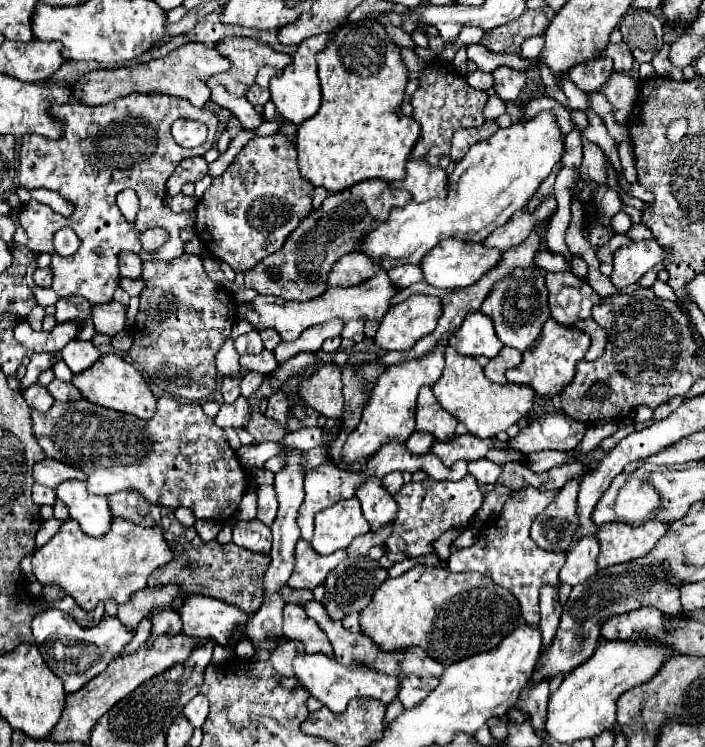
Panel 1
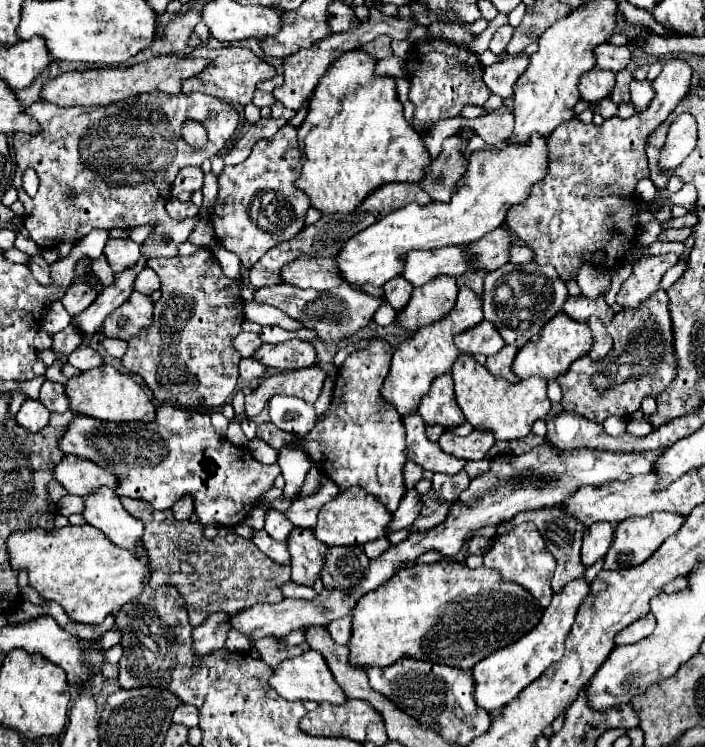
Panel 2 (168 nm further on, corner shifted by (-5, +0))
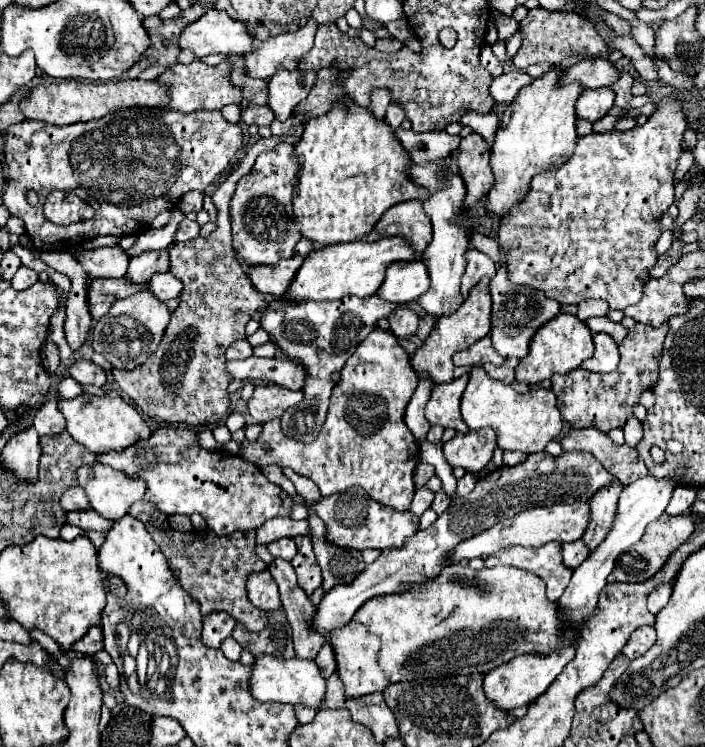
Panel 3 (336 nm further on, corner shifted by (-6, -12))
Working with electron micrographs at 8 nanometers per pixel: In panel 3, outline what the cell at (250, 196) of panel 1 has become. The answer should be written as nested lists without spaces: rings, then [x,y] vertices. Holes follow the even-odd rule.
[[[280,142],[274,150],[258,156],[250,174],[242,176],[230,202],[232,248],[248,266],[270,266],[294,256],[294,246],[302,238],[292,216],[294,178],[300,170],[292,144]]]

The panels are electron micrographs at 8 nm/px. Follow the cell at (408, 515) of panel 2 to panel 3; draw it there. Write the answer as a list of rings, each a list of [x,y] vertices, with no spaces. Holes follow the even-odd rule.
[[[418,488],[416,494],[414,494],[414,500],[412,500],[412,506],[410,506],[410,512],[416,514],[416,516],[422,516],[430,504],[434,500],[434,494],[428,490],[428,488]]]

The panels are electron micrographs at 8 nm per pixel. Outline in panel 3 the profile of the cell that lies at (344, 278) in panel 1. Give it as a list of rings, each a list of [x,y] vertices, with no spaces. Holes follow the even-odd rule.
[[[294,254],[288,260],[280,260],[278,264],[270,268],[250,268],[250,280],[256,286],[258,292],[264,294],[274,294],[278,298],[284,298],[290,290],[290,284],[302,266],[304,256]]]

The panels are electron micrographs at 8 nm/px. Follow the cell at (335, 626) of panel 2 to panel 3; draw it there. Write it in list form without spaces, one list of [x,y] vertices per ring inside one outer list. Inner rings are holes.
[[[326,640],[324,642],[324,646],[320,648],[320,652],[318,652],[318,656],[316,656],[316,664],[320,666],[320,670],[322,670],[322,676],[324,678],[328,678],[334,670],[336,670],[336,656],[334,656],[334,648],[332,648],[332,644]]]

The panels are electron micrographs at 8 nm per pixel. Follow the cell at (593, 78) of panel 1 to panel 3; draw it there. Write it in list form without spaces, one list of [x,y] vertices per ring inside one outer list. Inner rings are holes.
[[[584,88],[578,102],[576,102],[576,114],[578,118],[584,118],[588,122],[596,122],[608,114],[608,110],[614,106],[614,90],[612,88]]]

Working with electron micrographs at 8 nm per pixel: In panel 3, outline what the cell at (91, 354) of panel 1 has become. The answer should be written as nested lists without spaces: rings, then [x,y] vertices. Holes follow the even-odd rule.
[[[78,360],[70,366],[70,376],[80,384],[94,384],[104,386],[106,374],[100,366],[96,366],[92,360]]]

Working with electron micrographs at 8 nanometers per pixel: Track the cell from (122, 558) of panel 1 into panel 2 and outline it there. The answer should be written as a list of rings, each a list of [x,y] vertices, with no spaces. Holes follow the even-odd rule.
[[[63,526],[53,530],[17,530],[7,542],[9,562],[15,572],[27,570],[29,586],[33,586],[43,600],[57,602],[73,622],[101,624],[107,614],[117,614],[121,606],[141,594],[143,584],[151,576],[147,552],[135,558],[133,552],[113,546],[97,528]]]

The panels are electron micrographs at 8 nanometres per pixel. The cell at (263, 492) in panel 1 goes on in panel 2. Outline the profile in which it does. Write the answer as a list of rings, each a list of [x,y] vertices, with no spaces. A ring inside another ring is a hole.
[[[267,510],[267,516],[265,516],[265,532],[269,532],[269,536],[273,540],[285,542],[291,530],[293,530],[293,524],[285,518],[283,512]]]

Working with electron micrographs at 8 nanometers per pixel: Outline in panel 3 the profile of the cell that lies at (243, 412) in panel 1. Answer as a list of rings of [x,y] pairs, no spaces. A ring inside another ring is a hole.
[[[260,384],[256,386],[252,400],[248,402],[248,412],[254,420],[264,424],[282,416],[282,412],[286,412],[290,406],[296,406],[302,396],[302,390],[294,392],[278,384]]]

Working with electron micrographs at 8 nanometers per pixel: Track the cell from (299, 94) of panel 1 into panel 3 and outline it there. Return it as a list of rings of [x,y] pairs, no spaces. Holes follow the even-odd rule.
[[[314,70],[276,72],[268,82],[268,88],[270,88],[268,106],[272,108],[276,118],[284,122],[292,116],[292,110],[308,96],[314,84],[316,84]]]

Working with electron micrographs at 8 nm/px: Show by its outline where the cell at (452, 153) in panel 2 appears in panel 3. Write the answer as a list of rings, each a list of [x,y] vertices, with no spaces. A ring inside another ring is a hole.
[[[476,132],[462,138],[460,150],[452,152],[450,158],[456,162],[458,172],[466,186],[466,198],[462,202],[464,208],[472,208],[478,200],[482,200],[492,188],[492,168],[490,154],[486,142]]]

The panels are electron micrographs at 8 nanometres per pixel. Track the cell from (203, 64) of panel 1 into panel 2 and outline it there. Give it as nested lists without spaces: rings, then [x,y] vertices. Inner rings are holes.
[[[157,56],[147,62],[139,62],[131,68],[95,68],[85,72],[65,72],[57,78],[49,80],[41,88],[41,100],[57,104],[57,106],[107,106],[143,92],[165,92],[179,94],[181,80],[187,80],[201,72],[209,62],[207,60],[189,60],[189,58],[173,58],[173,56]]]

